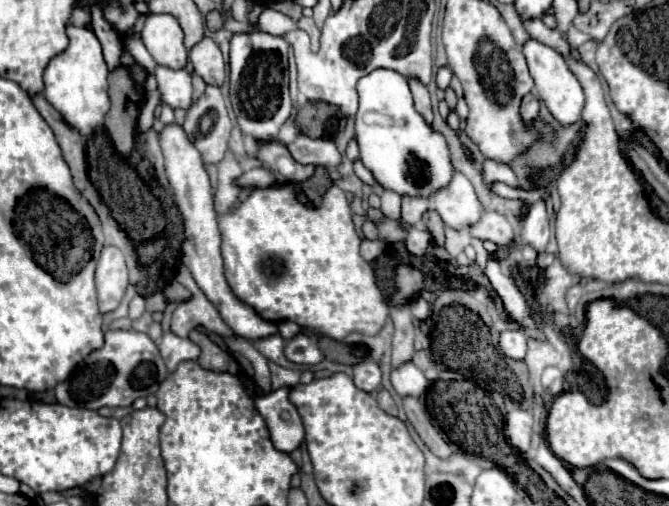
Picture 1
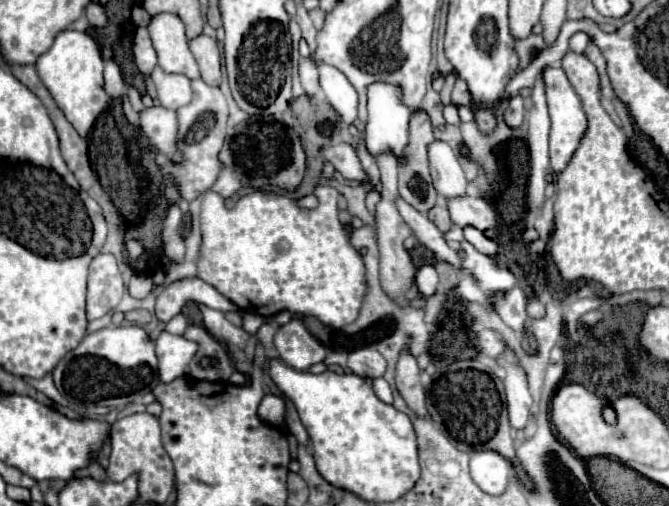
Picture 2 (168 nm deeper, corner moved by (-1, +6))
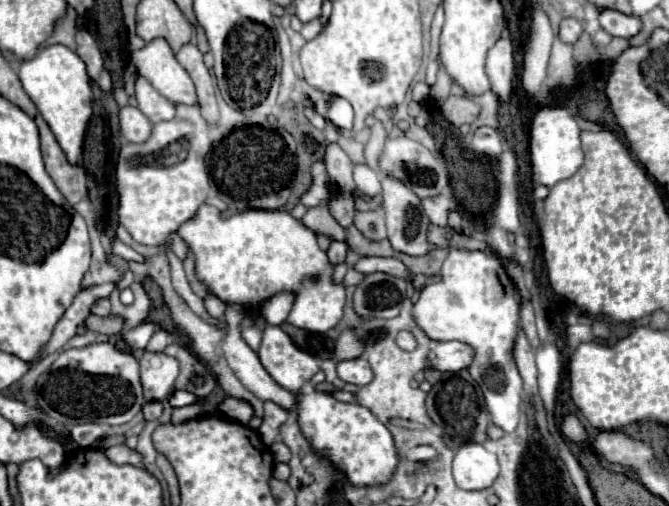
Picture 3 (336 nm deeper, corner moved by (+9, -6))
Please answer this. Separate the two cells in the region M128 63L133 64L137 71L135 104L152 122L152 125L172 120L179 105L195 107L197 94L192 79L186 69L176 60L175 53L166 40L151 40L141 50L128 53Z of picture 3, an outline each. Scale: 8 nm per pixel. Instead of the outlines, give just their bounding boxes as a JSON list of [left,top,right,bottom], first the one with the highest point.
[[128,38,197,107],[135,75,176,125]]

